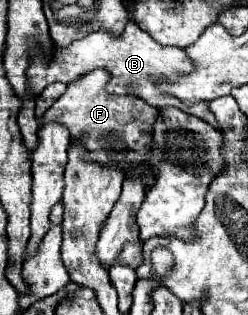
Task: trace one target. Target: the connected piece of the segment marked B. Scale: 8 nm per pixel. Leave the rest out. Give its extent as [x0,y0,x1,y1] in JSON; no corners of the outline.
[28,23,218,127]

